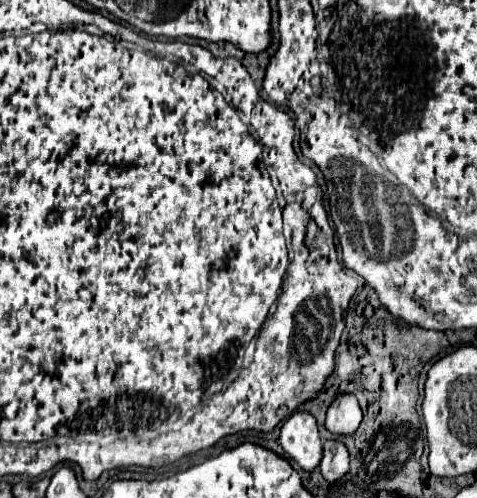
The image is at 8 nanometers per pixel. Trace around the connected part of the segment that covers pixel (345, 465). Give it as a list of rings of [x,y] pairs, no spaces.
[[[331,438],[323,444],[323,458],[319,470],[329,482],[339,480],[349,470],[349,452],[341,440]]]

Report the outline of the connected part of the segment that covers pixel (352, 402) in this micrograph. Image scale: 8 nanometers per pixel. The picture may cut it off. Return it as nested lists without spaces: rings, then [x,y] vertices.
[[[345,392],[345,394],[339,394],[331,402],[331,406],[327,410],[325,426],[333,434],[353,434],[357,430],[361,418],[363,418],[363,414],[361,414],[355,394]]]

